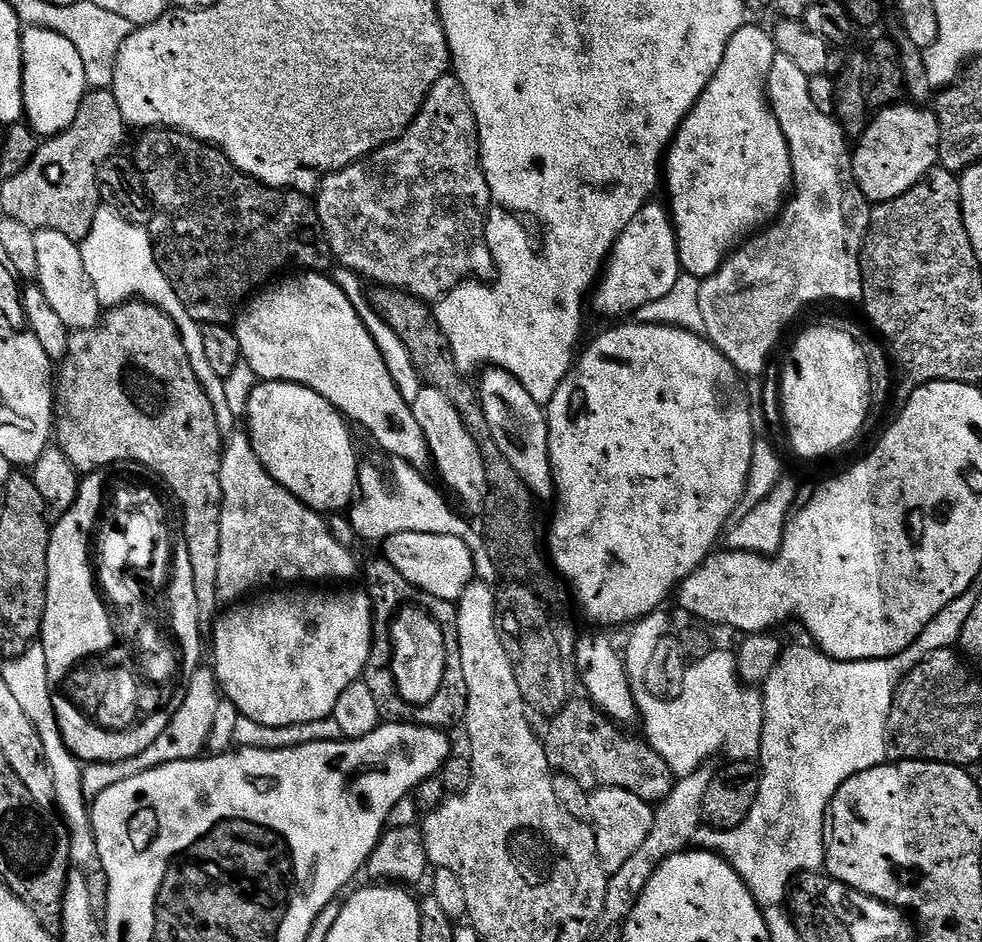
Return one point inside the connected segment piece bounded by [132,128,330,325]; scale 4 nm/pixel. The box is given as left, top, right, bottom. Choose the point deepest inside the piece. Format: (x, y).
(217, 233)

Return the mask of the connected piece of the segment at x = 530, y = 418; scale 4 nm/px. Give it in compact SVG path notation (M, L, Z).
M485 367L480 376L480 408L485 427L491 432L503 456L529 491L544 492L551 487L551 464L548 462L546 416L541 405L534 403L526 390L510 373Z

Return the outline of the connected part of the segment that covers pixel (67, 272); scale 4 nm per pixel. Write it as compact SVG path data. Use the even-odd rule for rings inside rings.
M36 232L30 240L30 256L36 259L35 283L64 327L68 330L95 327L102 315L102 305L92 293L80 265L77 241L57 232Z

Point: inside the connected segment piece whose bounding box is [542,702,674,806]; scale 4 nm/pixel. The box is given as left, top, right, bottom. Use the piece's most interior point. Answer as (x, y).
(581, 742)

